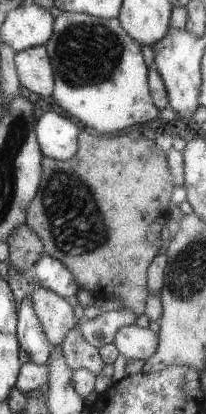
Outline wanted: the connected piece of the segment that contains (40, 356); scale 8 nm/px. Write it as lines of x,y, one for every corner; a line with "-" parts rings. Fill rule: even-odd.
29,295
22,299
16,312
16,338
18,346
28,353
31,362
46,363
52,345
47,341
39,320
35,317

